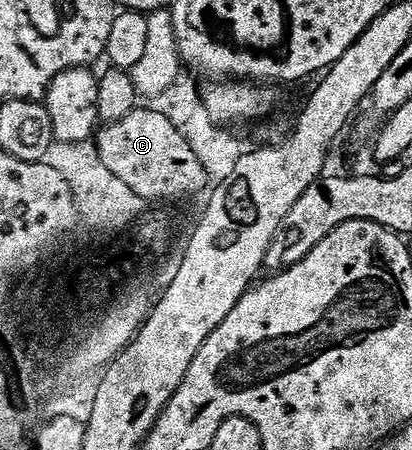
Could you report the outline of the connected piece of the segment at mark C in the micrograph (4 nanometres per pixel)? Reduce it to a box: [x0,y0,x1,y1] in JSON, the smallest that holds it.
[95,107,209,203]

